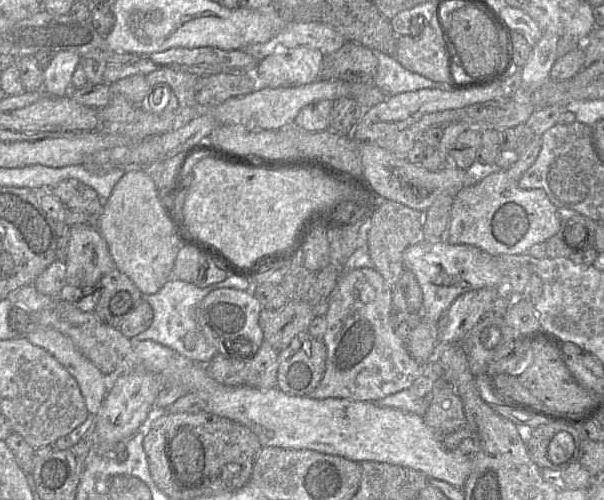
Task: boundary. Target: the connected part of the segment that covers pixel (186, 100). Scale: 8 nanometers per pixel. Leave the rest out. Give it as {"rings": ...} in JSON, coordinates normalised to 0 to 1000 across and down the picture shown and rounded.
{"rings":[[[268,136],[240,150],[245,172],[276,168],[295,198],[296,214],[323,214],[328,152],[298,140]]]}

